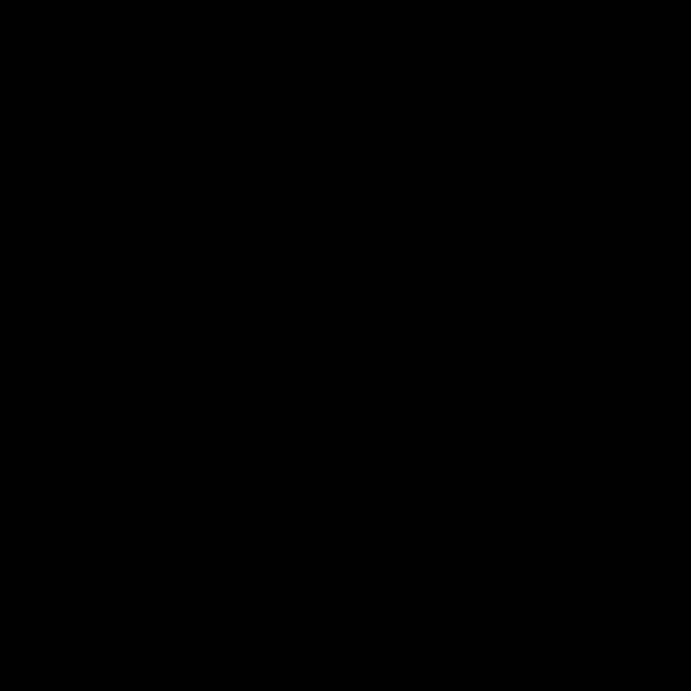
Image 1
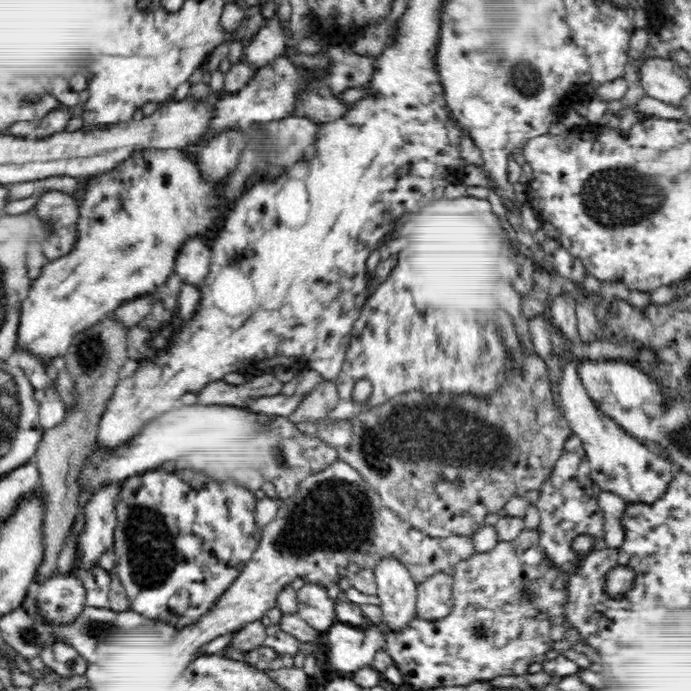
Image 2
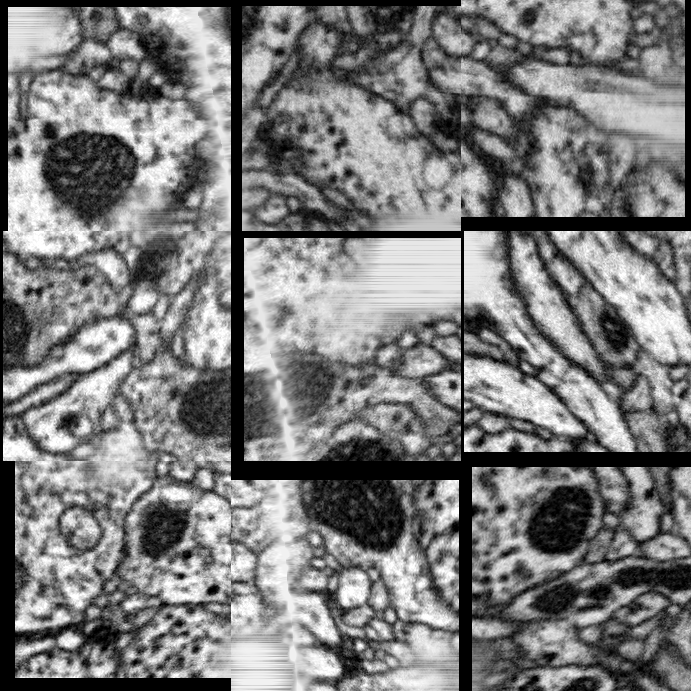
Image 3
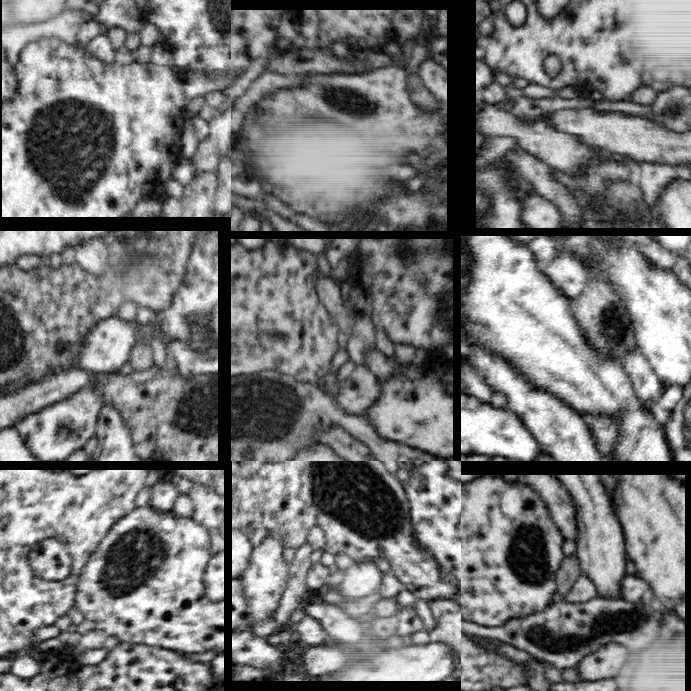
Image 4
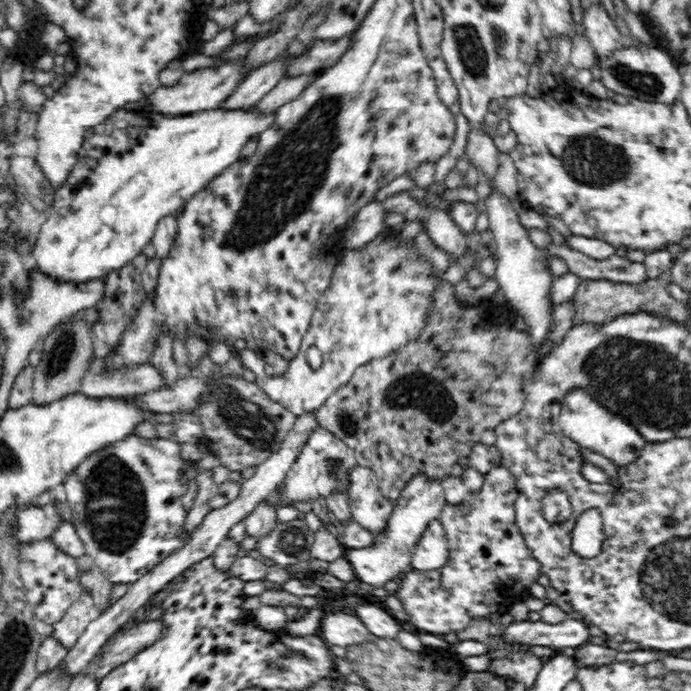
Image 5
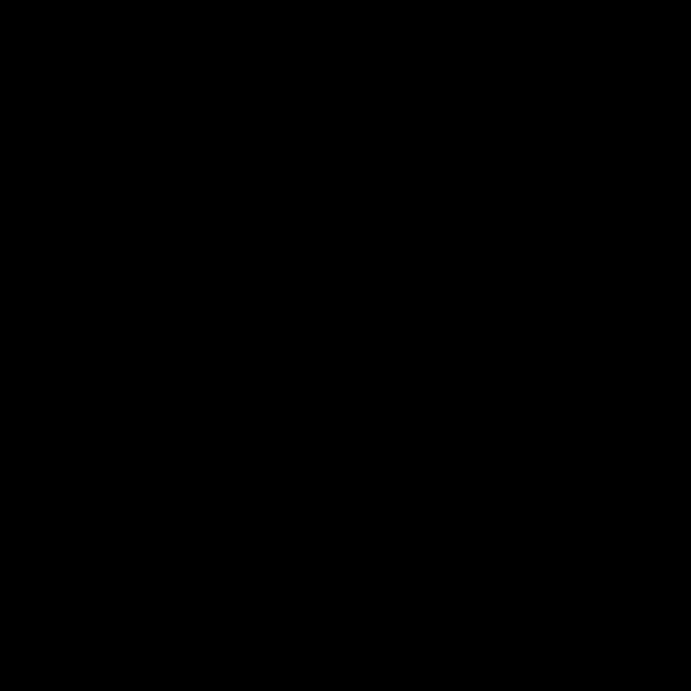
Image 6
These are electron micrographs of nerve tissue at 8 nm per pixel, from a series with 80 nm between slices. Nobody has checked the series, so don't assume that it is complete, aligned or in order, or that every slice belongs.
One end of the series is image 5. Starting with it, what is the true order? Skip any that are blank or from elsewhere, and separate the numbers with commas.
5, 2, 3, 4

